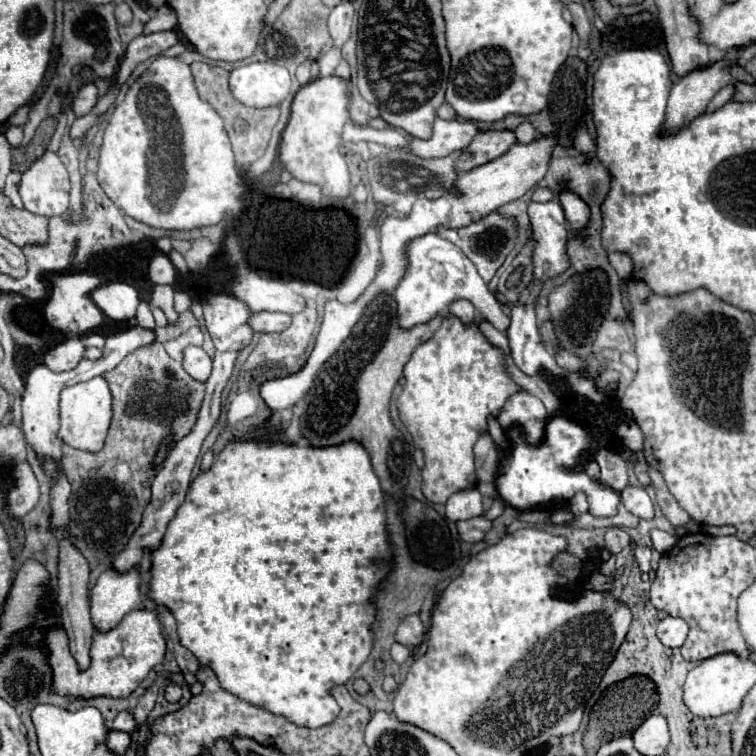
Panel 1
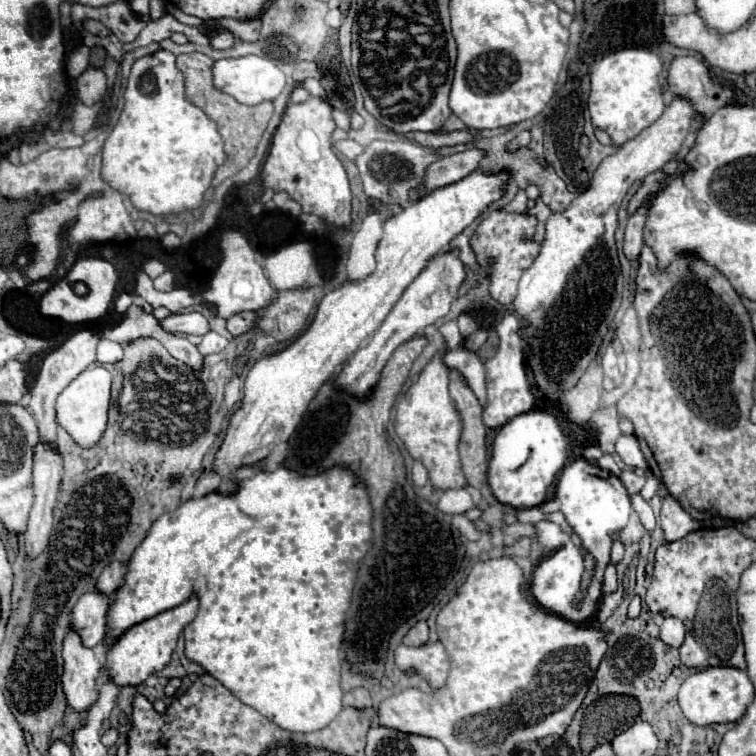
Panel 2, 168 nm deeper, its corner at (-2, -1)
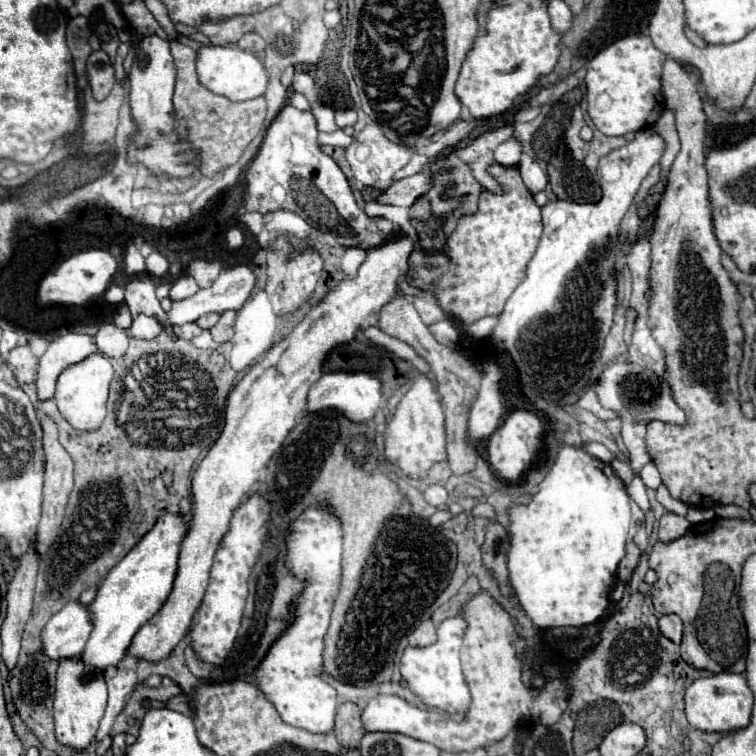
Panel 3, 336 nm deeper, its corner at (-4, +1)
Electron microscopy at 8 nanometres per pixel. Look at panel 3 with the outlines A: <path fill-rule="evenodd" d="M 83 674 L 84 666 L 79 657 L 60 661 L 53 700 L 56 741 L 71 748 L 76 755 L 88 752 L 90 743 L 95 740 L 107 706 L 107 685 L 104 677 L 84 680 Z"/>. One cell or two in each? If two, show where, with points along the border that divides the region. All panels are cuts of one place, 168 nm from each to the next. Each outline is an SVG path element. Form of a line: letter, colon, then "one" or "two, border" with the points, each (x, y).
A: one

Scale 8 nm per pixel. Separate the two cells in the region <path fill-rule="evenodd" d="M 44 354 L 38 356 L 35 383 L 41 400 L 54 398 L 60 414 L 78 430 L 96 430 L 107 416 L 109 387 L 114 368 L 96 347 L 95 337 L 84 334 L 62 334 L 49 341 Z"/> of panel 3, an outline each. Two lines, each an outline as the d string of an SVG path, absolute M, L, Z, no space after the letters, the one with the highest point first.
M68 332L49 341L44 354L38 356L39 365L35 378L38 397L41 400L53 398L56 381L62 370L82 362L84 358L98 351L95 337L84 334Z
M100 351L90 354L82 362L62 370L58 381L56 381L53 398L57 408L67 422L78 430L96 430L102 425L104 417L107 416L109 387L114 368L110 364L110 360L104 355Z

